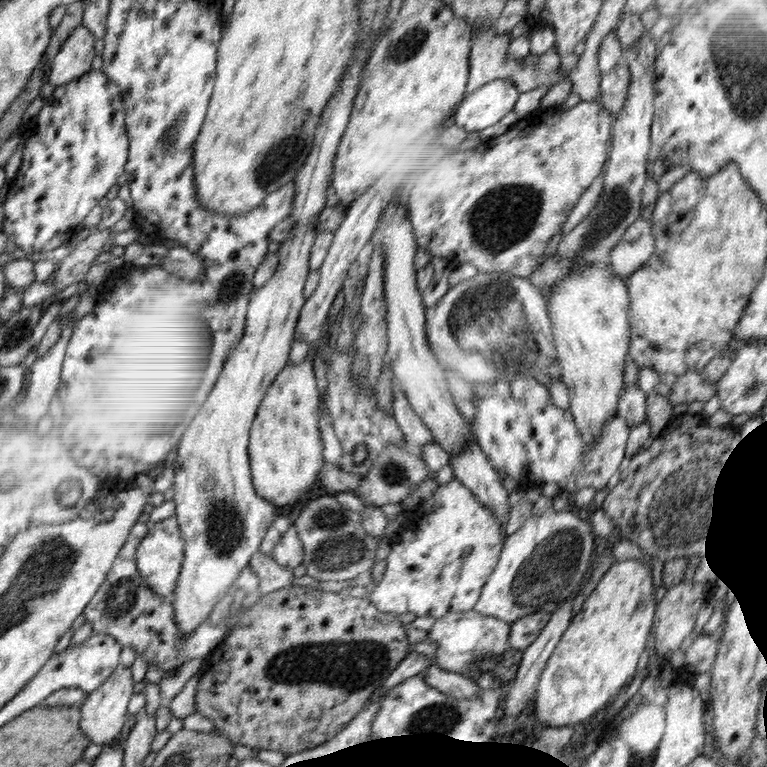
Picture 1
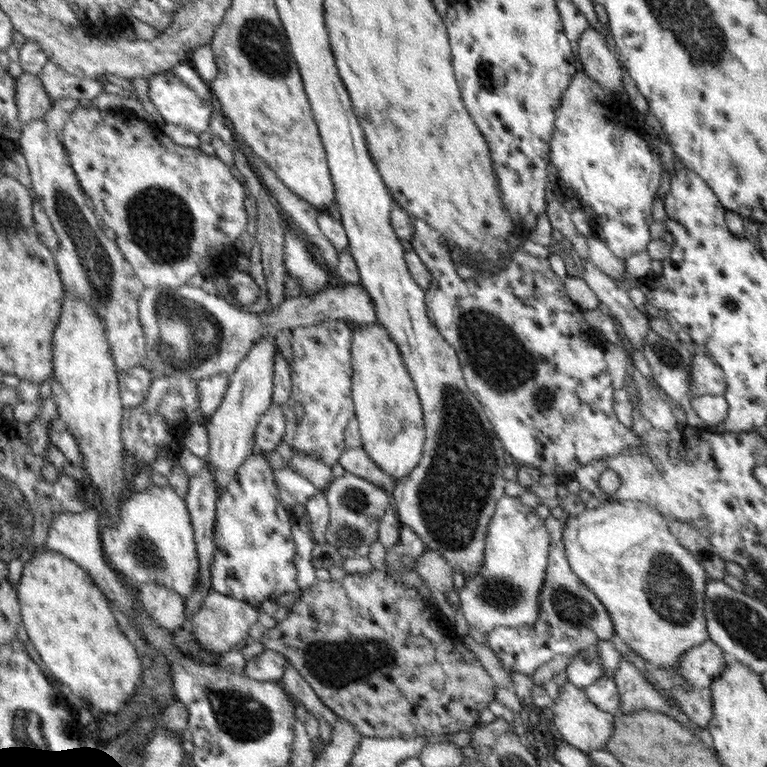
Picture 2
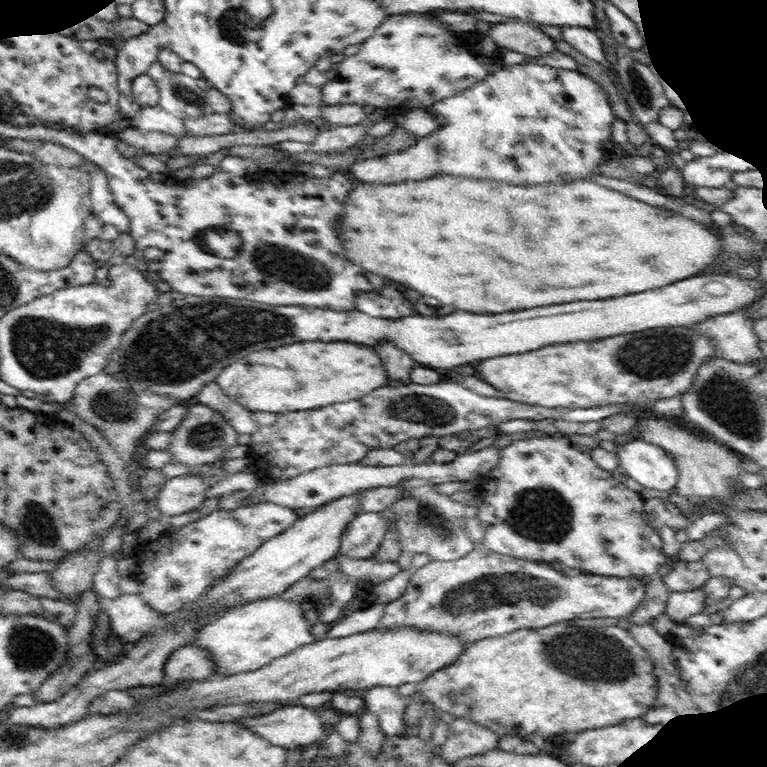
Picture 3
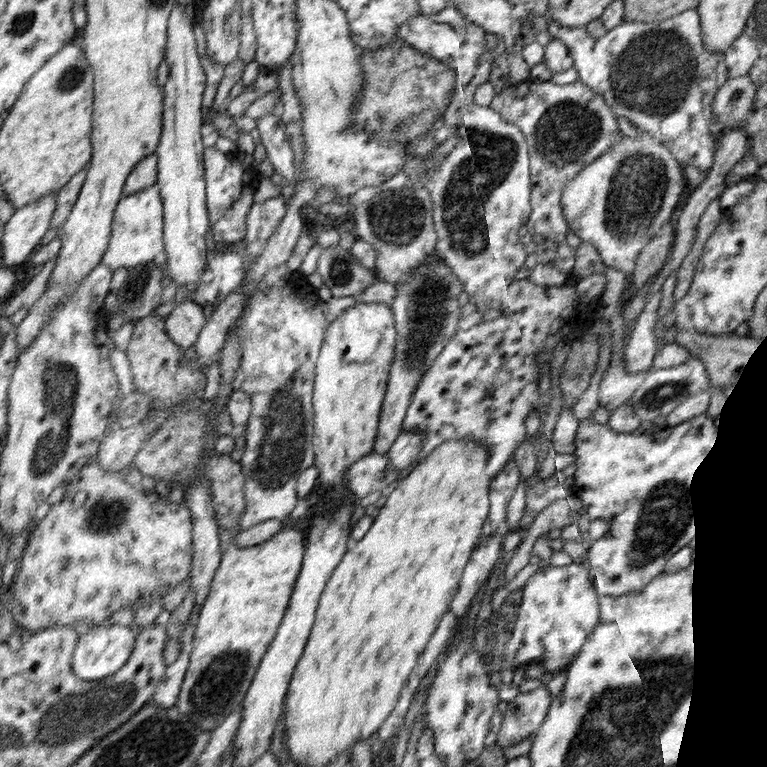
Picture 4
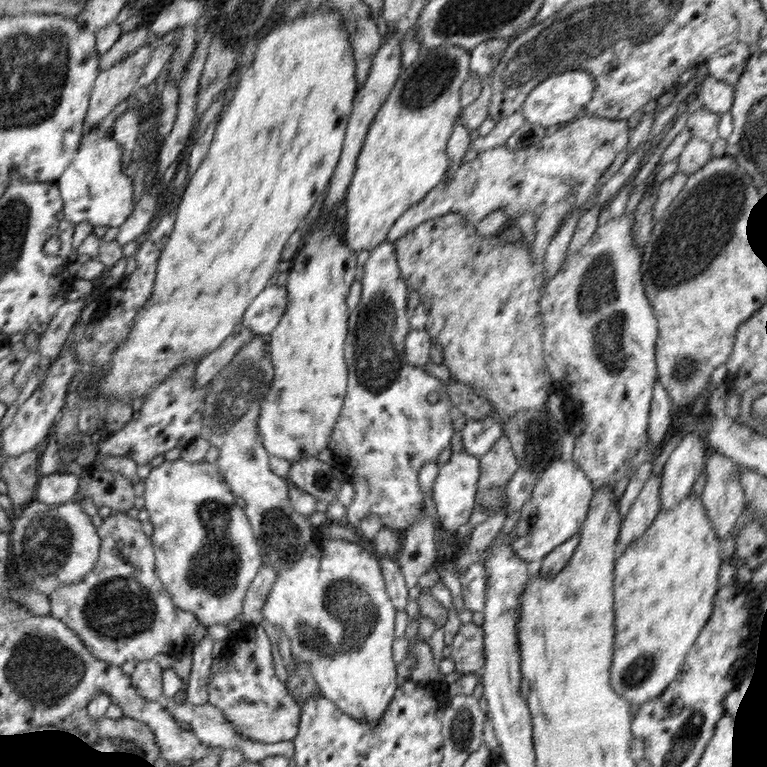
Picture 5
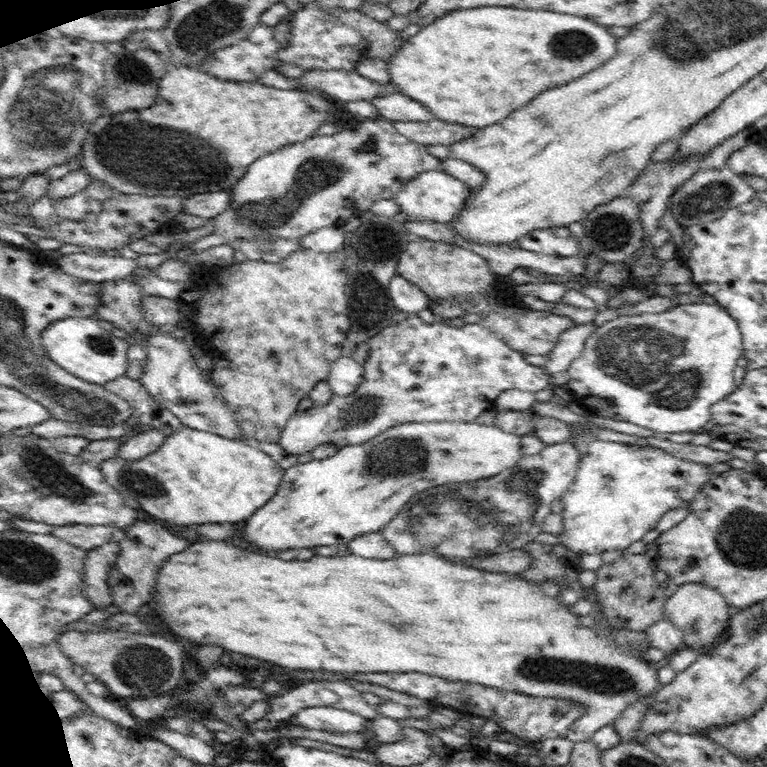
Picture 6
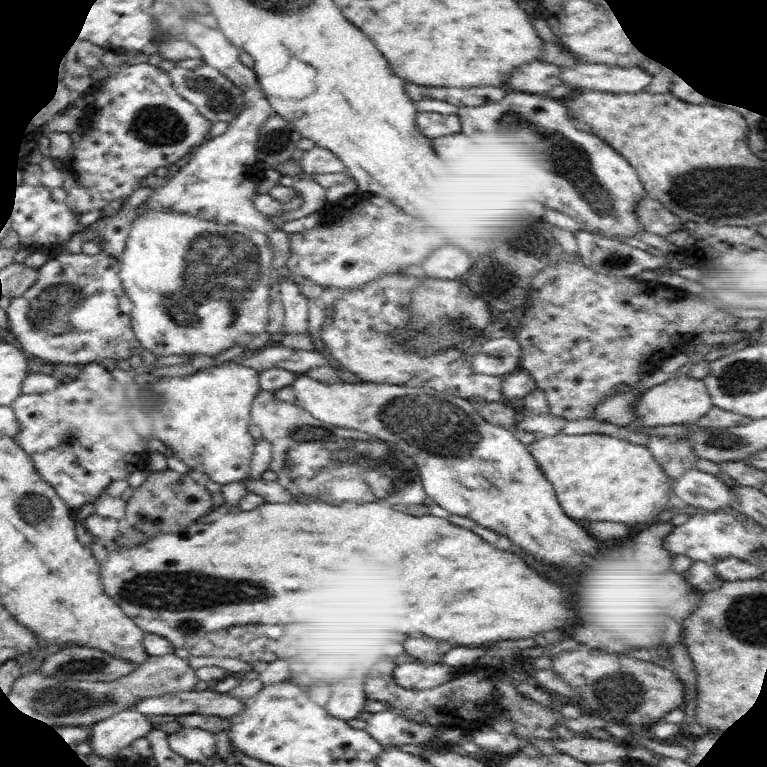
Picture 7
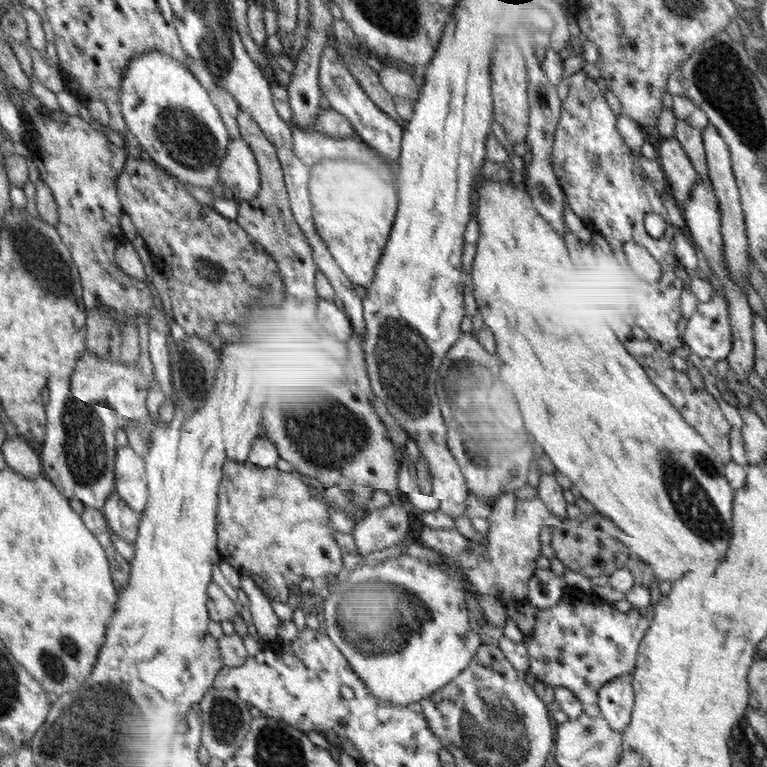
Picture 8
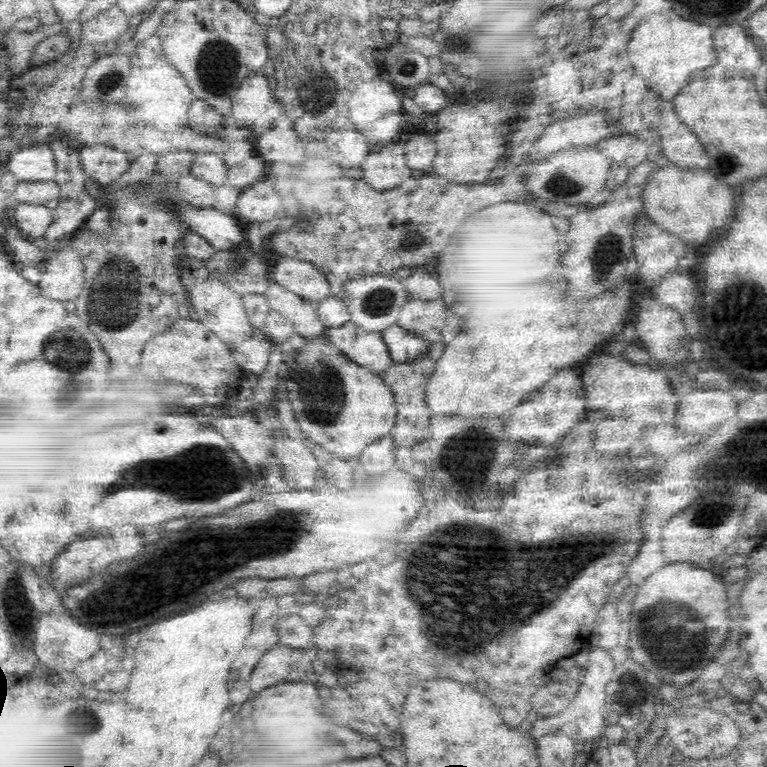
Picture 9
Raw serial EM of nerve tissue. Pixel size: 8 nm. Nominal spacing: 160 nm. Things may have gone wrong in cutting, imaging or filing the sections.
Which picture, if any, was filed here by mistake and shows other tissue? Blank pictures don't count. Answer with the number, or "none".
9

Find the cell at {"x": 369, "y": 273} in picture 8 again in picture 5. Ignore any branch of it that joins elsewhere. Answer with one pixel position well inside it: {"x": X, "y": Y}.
{"x": 403, "y": 156}

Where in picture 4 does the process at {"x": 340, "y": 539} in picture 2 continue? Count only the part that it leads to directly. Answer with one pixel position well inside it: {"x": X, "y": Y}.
{"x": 341, "y": 273}

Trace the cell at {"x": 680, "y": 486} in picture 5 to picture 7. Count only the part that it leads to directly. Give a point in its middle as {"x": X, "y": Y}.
{"x": 621, "y": 79}

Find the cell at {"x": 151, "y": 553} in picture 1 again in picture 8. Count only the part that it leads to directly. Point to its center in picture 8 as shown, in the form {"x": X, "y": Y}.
{"x": 502, "y": 571}

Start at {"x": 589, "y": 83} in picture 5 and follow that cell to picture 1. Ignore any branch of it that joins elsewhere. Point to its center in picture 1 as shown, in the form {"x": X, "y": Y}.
{"x": 479, "y": 111}

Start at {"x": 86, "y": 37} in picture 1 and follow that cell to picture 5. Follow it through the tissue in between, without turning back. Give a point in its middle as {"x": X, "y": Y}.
{"x": 113, "y": 87}

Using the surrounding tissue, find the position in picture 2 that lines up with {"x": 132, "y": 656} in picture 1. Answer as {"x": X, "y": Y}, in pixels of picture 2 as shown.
{"x": 547, "y": 652}

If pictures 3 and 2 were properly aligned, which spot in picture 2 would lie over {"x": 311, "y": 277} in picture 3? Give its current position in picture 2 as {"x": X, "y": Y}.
{"x": 476, "y": 334}

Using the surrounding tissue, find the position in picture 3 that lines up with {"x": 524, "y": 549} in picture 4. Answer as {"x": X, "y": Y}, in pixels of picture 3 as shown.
{"x": 361, "y": 126}

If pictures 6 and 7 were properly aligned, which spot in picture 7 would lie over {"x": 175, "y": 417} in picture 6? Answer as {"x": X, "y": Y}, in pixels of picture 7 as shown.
{"x": 657, "y": 430}

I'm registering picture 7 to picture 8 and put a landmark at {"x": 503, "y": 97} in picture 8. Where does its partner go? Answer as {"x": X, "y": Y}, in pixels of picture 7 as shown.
{"x": 603, "y": 664}

